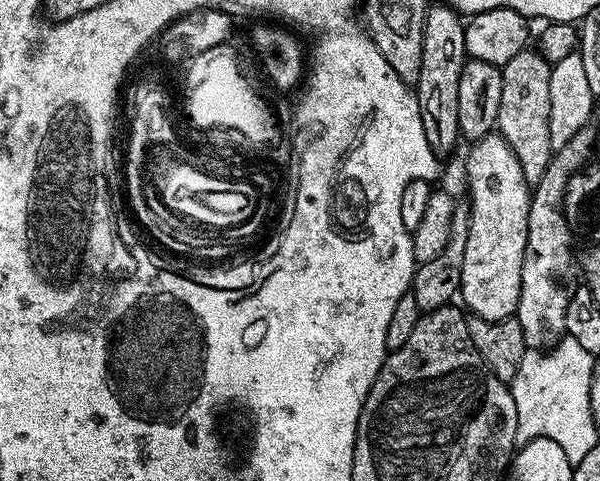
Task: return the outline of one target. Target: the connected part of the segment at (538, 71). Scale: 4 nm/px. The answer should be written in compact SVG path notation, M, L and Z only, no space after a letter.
M534 47L522 49L520 55L508 59L508 63L501 66L500 115L496 129L508 147L512 147L516 159L520 159L520 171L524 171L524 179L531 187L544 179L544 171L548 171L548 163L556 152L552 147L552 135L548 135L550 66L551 62L546 61Z

